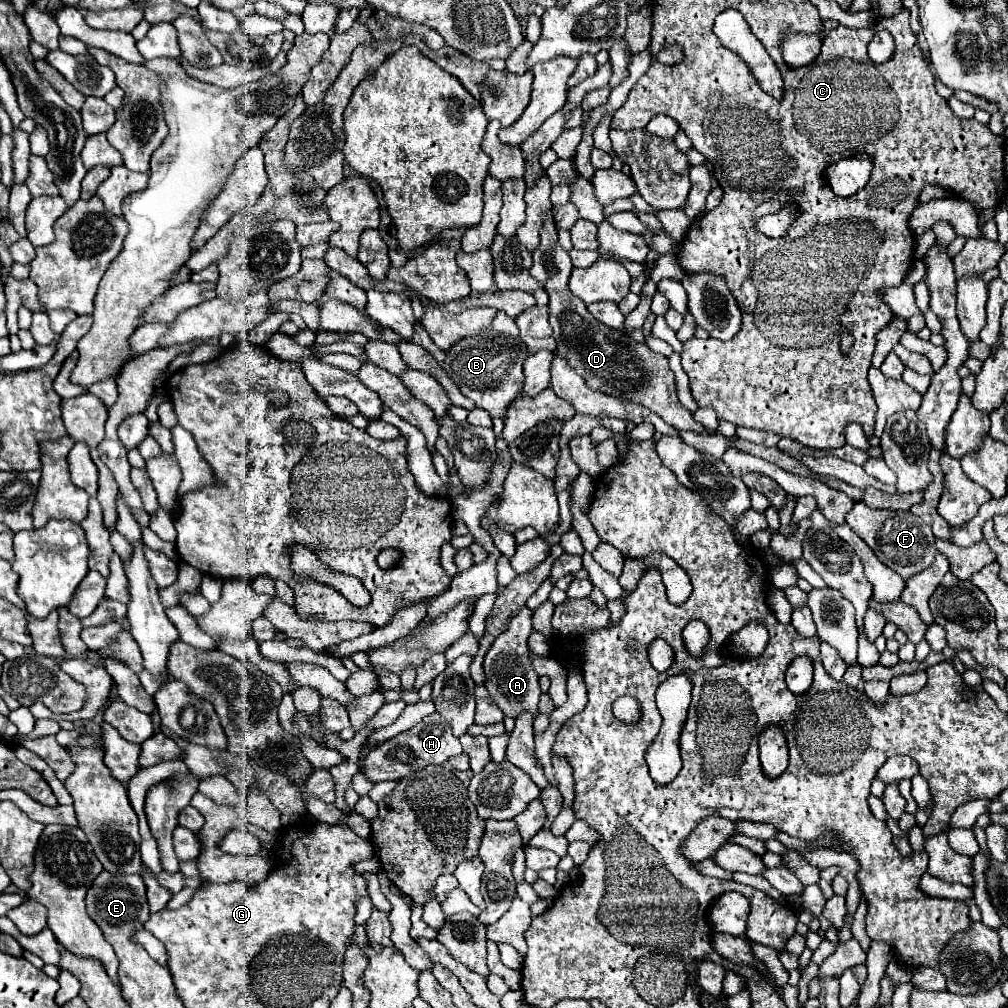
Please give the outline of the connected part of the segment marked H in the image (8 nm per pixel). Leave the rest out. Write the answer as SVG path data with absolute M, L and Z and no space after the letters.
M433 713L425 717L425 721L417 723L409 731L403 731L401 735L387 739L381 743L375 751L371 751L363 759L363 773L369 781L381 783L381 781L397 781L413 771L425 769L427 765L443 765L449 757L461 753L461 743L459 739L451 733L451 725L439 717L439 713Z

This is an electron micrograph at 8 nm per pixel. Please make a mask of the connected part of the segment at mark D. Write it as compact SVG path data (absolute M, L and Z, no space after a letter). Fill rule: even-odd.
M547 211L547 221L541 229L541 245L535 249L531 275L545 287L549 295L549 323L553 327L553 337L557 341L557 355L563 357L591 389L599 389L601 393L627 399L633 403L641 403L643 407L657 413L663 421L677 427L679 431L693 433L709 433L701 423L697 423L689 409L679 403L675 391L675 379L667 365L667 357L651 351L645 343L637 343L631 339L627 331L615 331L591 317L585 303L569 291L569 277L573 265L569 253L557 241L557 227L551 219L551 211Z

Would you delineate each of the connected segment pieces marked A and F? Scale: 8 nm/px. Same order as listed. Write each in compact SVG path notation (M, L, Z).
M523 607L509 623L507 631L501 633L491 649L485 655L483 661L483 671L485 671L485 687L493 701L499 705L505 717L517 719L521 713L531 713L533 719L539 715L539 675L533 671L531 657L529 657L529 647L527 647L527 637L531 635L531 609Z
M859 501L847 513L845 523L873 549L873 553L879 557L881 563L895 569L903 579L927 569L927 565L931 565L931 561L935 559L937 547L931 527L919 521L919 517L911 515L909 511L871 509L863 501Z

